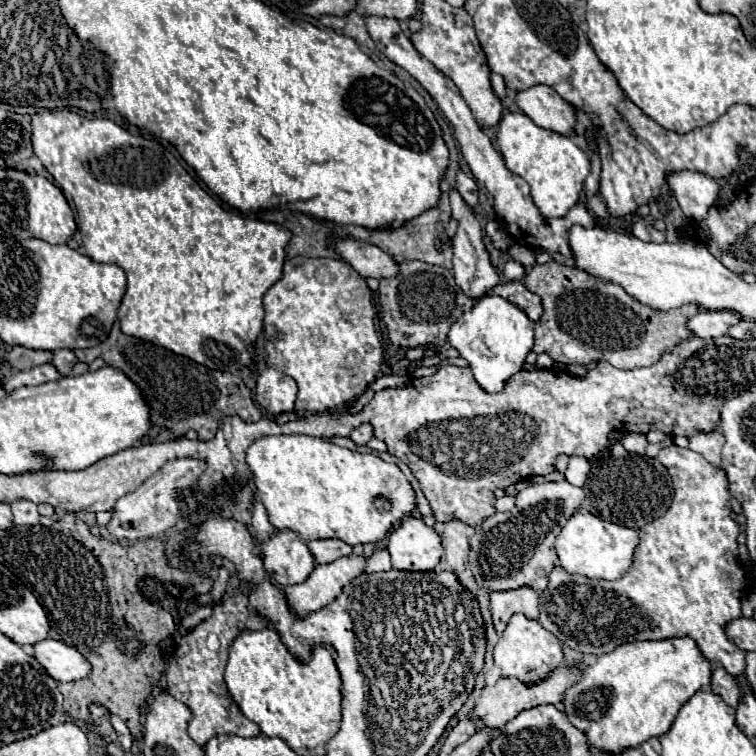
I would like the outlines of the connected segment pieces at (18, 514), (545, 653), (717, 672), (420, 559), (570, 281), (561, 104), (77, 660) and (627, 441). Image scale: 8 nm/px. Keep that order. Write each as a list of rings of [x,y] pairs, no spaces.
[[[15,500],[15,502],[11,502],[11,512],[13,512],[13,522],[15,524],[33,526],[33,524],[39,522],[37,504],[31,502],[31,500]]]
[[[517,614],[509,620],[503,636],[499,638],[493,650],[493,658],[495,666],[501,668],[503,678],[517,678],[523,684],[533,686],[549,678],[551,672],[561,666],[563,652],[561,652],[561,642],[549,630],[545,630],[537,620],[527,620],[525,616]]]
[[[717,662],[711,664],[711,692],[721,696],[723,702],[733,708],[737,706],[741,696],[741,690],[737,688],[737,680],[733,680]]]
[[[405,518],[387,538],[395,570],[433,572],[443,554],[439,534],[419,518]]]
[[[555,260],[535,264],[525,276],[523,284],[529,292],[541,296],[543,300],[543,316],[535,322],[533,350],[537,354],[545,352],[561,364],[589,364],[607,360],[619,370],[653,366],[663,352],[691,336],[691,332],[685,328],[685,320],[699,312],[695,304],[685,304],[667,312],[655,310],[629,296],[619,284]]]
[[[533,86],[517,92],[517,106],[541,128],[563,136],[573,136],[577,126],[577,110],[567,104],[553,88]]]
[[[53,638],[35,644],[35,658],[57,682],[77,682],[91,676],[87,658],[79,650]]]
[[[625,434],[621,444],[625,446],[627,452],[633,452],[633,454],[645,454],[645,446],[647,446],[647,438],[645,434]]]

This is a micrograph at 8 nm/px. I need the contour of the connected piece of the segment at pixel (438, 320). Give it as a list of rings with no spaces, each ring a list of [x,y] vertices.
[[[401,260],[399,272],[393,278],[379,280],[379,302],[383,310],[383,322],[387,326],[387,336],[397,348],[415,346],[443,346],[447,342],[447,332],[451,324],[469,308],[477,304],[477,298],[469,298],[455,284],[449,270],[441,266],[431,266],[427,262]]]

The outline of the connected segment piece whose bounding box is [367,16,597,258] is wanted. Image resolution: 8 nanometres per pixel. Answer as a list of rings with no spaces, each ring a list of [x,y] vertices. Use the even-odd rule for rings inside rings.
[[[369,16],[367,18],[367,30],[373,38],[373,42],[379,46],[379,50],[391,60],[395,62],[397,66],[401,66],[403,70],[407,70],[429,94],[431,98],[439,104],[441,112],[449,118],[449,122],[453,124],[455,128],[455,134],[457,134],[457,140],[459,140],[459,146],[461,146],[461,152],[463,152],[463,158],[467,160],[471,172],[473,172],[473,178],[477,182],[481,182],[487,192],[493,196],[493,210],[497,214],[497,220],[503,224],[505,232],[521,246],[527,246],[531,250],[547,250],[547,252],[559,252],[561,256],[565,258],[573,258],[573,252],[571,252],[571,246],[569,246],[569,230],[573,224],[581,224],[583,228],[593,228],[597,226],[597,220],[593,216],[593,212],[587,208],[587,204],[583,202],[577,202],[563,218],[545,218],[537,206],[533,204],[531,196],[529,196],[529,186],[527,182],[509,172],[503,164],[503,158],[501,154],[493,148],[491,140],[481,132],[481,128],[477,126],[469,106],[465,104],[465,100],[461,98],[457,86],[447,78],[443,76],[429,60],[425,60],[411,44],[411,40],[401,32],[399,28],[399,22],[393,20],[393,18],[379,18],[379,16]]]

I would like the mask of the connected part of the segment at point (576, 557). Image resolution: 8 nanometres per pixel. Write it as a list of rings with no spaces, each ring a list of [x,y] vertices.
[[[575,512],[561,528],[561,534],[555,540],[555,554],[559,558],[561,568],[569,574],[579,574],[585,578],[617,580],[629,570],[635,546],[637,546],[637,530],[599,520],[589,512]]]

